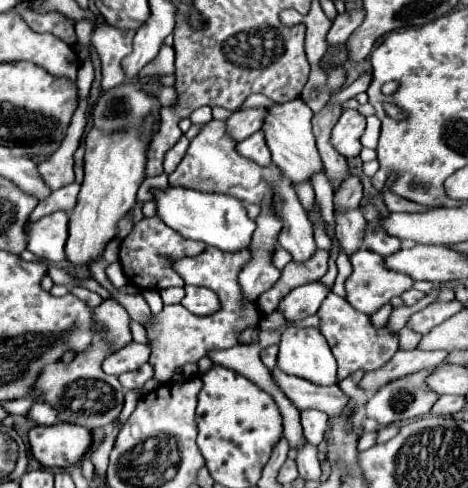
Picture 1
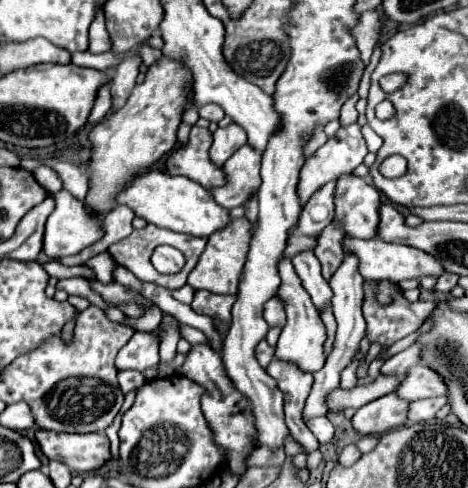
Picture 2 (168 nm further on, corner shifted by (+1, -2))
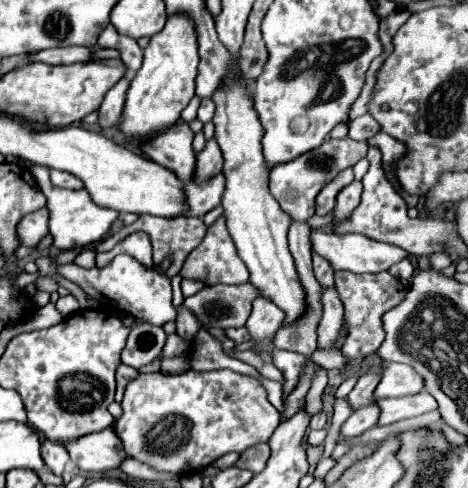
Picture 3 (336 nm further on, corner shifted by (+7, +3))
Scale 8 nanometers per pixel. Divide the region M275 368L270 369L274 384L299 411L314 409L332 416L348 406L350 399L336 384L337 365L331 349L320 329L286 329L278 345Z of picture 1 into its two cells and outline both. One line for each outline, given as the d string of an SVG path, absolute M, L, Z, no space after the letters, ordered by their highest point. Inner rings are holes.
M286 329L278 349L276 366L287 375L300 377L314 385L336 384L336 360L320 329Z
M277 366L270 370L274 384L300 412L314 409L332 416L344 411L344 407L350 402L349 397L339 388L339 384L314 385L300 377L287 375Z

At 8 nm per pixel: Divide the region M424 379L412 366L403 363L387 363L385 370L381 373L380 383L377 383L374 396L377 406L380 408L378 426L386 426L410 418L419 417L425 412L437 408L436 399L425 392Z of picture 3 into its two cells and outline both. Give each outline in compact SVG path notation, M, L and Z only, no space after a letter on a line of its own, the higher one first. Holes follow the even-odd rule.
M387 363L377 383L374 396L377 399L403 397L418 394L425 389L424 379L412 366L403 363Z
M425 390L418 394L394 397L386 399L375 399L380 408L380 417L378 426L386 426L410 418L419 417L425 412L433 411L437 408L436 399L434 399Z

